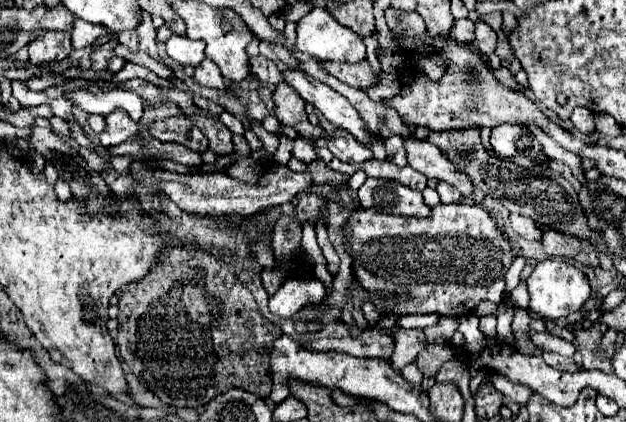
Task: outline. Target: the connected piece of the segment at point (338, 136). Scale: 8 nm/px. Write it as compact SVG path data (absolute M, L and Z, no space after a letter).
M337 130L329 138L329 150L333 152L335 158L349 164L361 164L373 158L373 152L367 146L361 146L361 142L357 142L353 134L349 134L347 130Z

